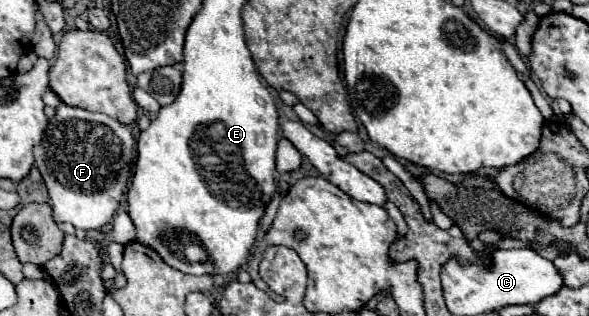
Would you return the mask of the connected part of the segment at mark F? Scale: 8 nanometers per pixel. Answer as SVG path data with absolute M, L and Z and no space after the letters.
M61 104L57 108L55 118L49 120L49 126L43 134L43 142L33 150L35 168L41 172L47 190L49 190L49 204L53 208L53 218L57 222L69 222L79 230L99 230L107 222L111 222L125 186L131 176L131 160L133 160L133 134L131 130L99 112L87 112L83 108L73 108Z

